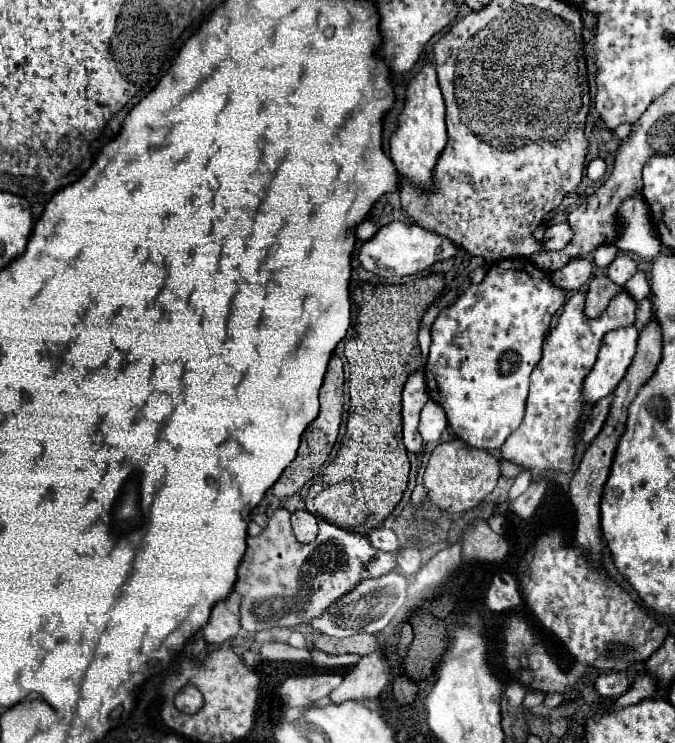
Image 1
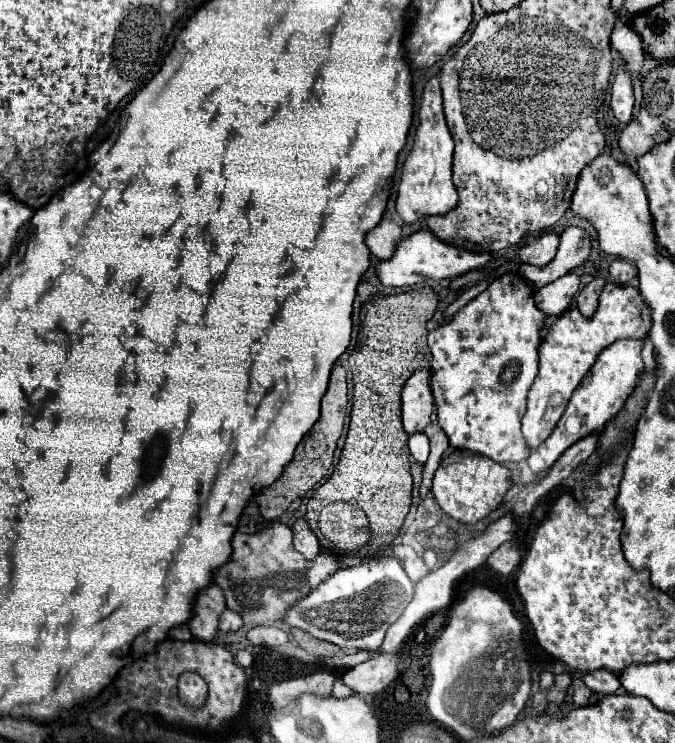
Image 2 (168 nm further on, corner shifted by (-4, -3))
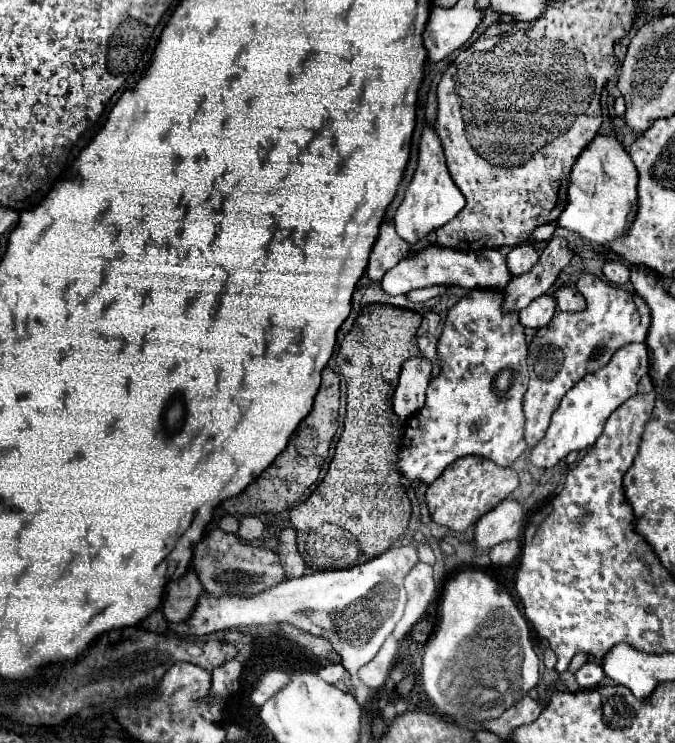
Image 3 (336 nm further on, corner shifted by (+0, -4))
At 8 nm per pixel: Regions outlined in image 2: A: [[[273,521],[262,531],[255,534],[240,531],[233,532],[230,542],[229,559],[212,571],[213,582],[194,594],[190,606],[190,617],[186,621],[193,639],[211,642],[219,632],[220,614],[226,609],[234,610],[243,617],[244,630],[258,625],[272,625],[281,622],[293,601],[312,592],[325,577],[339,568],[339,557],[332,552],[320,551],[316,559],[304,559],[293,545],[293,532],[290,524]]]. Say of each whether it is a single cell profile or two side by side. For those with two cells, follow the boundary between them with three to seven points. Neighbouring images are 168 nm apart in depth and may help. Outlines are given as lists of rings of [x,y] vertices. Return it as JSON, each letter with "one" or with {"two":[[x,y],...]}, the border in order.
{"A":{"two":[[213,580],[220,588],[224,603],[227,606]]}}

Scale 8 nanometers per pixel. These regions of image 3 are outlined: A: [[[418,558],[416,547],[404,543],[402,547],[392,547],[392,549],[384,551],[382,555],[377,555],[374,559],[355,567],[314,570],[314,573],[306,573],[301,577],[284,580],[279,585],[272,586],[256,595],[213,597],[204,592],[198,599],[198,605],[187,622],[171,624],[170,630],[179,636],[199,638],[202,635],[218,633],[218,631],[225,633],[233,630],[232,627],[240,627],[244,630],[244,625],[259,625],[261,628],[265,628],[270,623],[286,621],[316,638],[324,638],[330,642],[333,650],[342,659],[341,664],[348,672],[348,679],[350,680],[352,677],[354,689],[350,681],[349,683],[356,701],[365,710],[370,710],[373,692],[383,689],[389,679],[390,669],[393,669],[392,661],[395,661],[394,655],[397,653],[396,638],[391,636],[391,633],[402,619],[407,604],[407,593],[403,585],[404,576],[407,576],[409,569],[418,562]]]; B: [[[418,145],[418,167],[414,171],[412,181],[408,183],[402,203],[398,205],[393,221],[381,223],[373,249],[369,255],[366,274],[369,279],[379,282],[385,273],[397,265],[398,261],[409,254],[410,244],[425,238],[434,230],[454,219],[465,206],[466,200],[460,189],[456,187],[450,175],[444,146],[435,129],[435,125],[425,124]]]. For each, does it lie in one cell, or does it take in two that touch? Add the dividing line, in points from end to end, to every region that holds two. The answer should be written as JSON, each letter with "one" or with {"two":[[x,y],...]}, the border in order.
{"A":{"two":[[390,636],[381,644],[374,656],[357,672],[358,679],[372,692]]},"B":{"two":[[393,221],[395,231],[409,245]]}}

